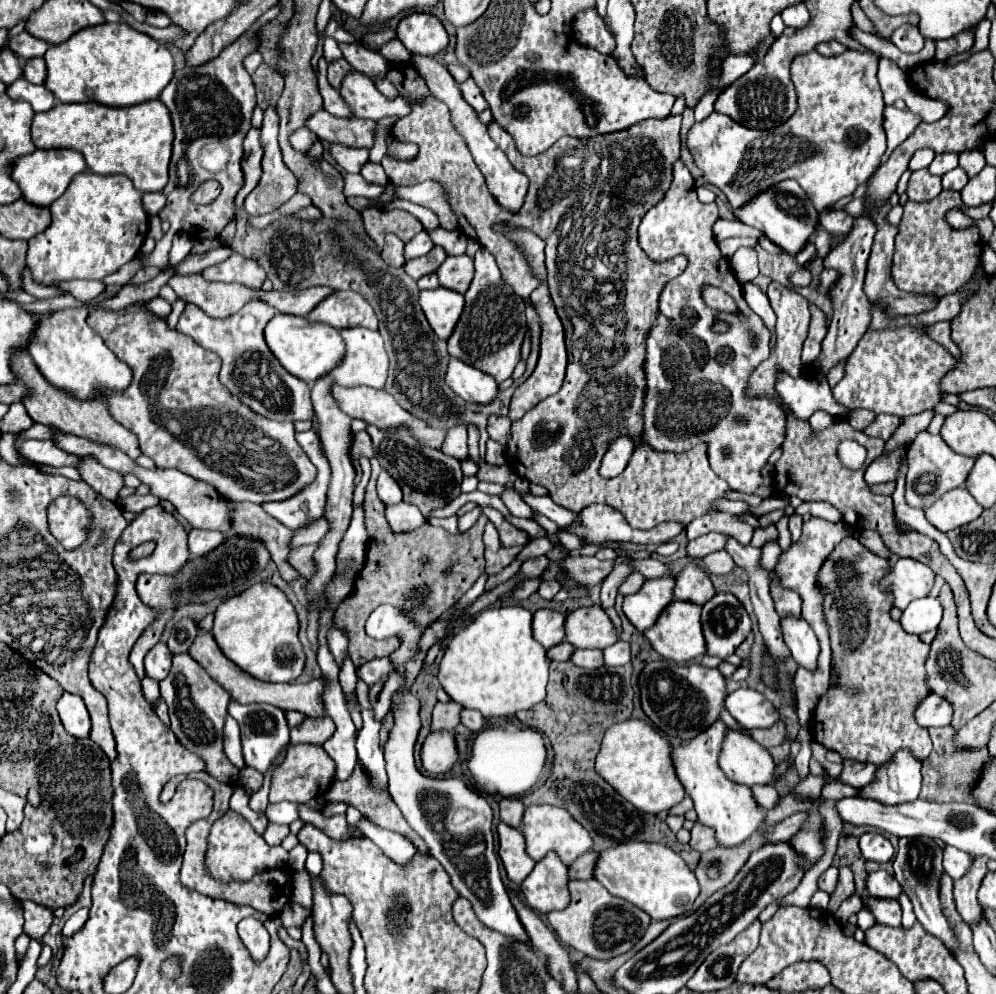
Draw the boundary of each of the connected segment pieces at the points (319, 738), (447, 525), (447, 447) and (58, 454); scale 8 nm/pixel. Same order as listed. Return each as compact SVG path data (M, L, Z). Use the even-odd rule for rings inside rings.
M308 717L302 725L292 729L290 743L314 743L324 745L328 737L334 733L334 721L330 717Z
M452 515L452 517L446 517L446 519L432 519L432 525L434 527L442 527L444 531L448 531L448 533L452 533L452 535L458 535L460 533L460 529L458 529L458 517L456 515Z
M458 423L456 429L450 429L444 441L444 453L454 455L456 459L464 461L468 459L468 447L466 447L466 427L464 423Z
M20 433L15 434L16 449L30 461L34 463L44 463L44 465L54 465L54 467L62 467L62 465L78 465L80 457L78 455L70 455L62 449L58 449L52 441L48 439L20 439Z

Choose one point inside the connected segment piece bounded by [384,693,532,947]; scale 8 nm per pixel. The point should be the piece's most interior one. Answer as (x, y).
(460, 838)

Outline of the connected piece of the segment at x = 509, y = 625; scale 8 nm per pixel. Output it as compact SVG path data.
M518 605L488 607L470 625L456 631L438 669L438 681L452 701L478 709L486 719L508 717L540 703L548 683L546 649L532 639L532 613Z

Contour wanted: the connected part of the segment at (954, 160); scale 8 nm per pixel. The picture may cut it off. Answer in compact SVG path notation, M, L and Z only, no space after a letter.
M940 153L934 157L934 161L928 165L928 171L932 175L944 175L958 167L958 155L956 153Z

